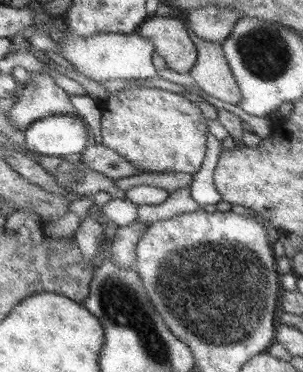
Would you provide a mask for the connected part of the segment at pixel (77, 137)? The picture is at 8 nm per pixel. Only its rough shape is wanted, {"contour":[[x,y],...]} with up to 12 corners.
{"contour":[[70,114],[25,130],[30,150],[59,158],[93,143],[89,124]]}

